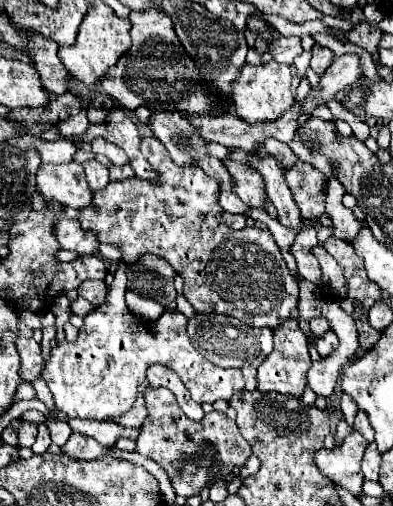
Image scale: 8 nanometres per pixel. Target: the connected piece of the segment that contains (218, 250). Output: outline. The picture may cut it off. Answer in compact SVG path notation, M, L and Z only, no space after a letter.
M155 137L143 139L141 151L145 159L161 175L161 181L151 183L151 181L141 181L133 177L125 181L111 181L107 189L93 191L91 205L79 209L81 227L87 231L93 231L95 237L99 237L99 243L117 247L121 251L121 261L127 265L137 263L147 253L165 259L175 269L175 273L183 277L185 281L183 295L199 313L217 311L217 313L231 315L243 321L245 325L269 327L269 329L281 325L287 317L291 317L299 301L299 285L289 275L287 263L273 235L267 229L261 231L257 227L251 227L251 229L245 227L241 231L229 229L221 219L223 209L219 207L219 201L217 201L217 191L219 191L217 181L205 175L199 167L175 165L169 157L169 151L159 139Z

